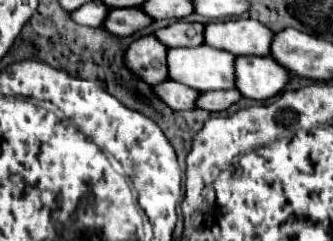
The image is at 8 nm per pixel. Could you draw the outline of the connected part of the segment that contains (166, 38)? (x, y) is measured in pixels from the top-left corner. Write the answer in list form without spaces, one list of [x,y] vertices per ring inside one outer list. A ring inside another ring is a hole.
[[[177,21],[153,33],[165,47],[197,47],[203,45],[203,25]]]

